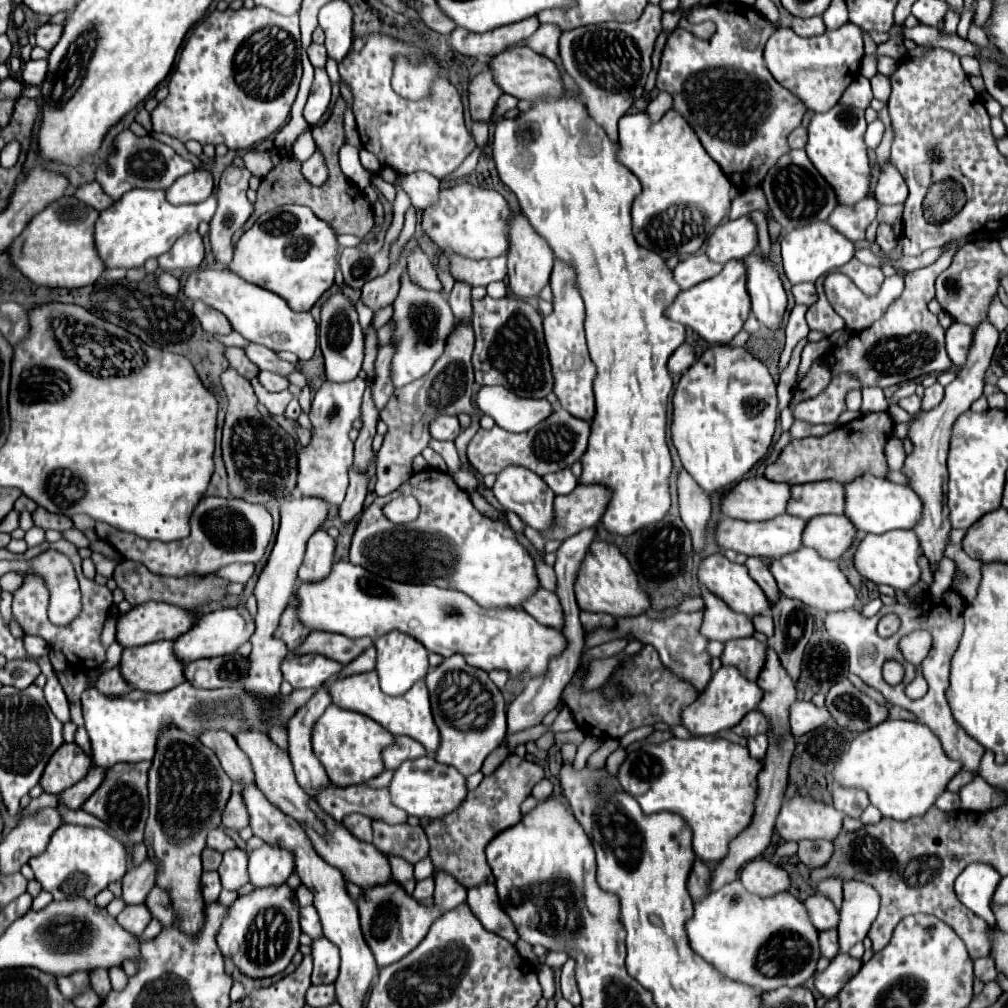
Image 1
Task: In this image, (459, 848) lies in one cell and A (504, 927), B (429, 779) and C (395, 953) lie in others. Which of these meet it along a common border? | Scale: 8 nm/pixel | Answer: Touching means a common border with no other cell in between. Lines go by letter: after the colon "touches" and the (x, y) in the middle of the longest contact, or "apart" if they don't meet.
A: touches (480, 884)
B: touches (453, 811)
C: touches (452, 877)

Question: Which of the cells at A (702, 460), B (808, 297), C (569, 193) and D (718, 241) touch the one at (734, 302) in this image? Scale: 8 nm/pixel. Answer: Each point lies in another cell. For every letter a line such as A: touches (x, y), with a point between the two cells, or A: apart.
A: touches (719, 344)
B: apart
C: touches (673, 319)
D: touches (734, 259)

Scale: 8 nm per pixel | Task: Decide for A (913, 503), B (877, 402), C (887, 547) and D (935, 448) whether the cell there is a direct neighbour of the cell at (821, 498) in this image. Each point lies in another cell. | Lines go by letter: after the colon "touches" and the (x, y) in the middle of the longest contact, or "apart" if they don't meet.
A: touches (844, 498)
B: apart
C: apart
D: apart

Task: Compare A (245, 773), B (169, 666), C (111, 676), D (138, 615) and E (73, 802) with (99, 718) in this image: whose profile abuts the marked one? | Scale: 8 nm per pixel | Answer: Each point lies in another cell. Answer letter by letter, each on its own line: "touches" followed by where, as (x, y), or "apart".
A: touches (217, 728)
B: touches (157, 692)
C: touches (111, 696)
D: apart
E: touches (99, 766)

